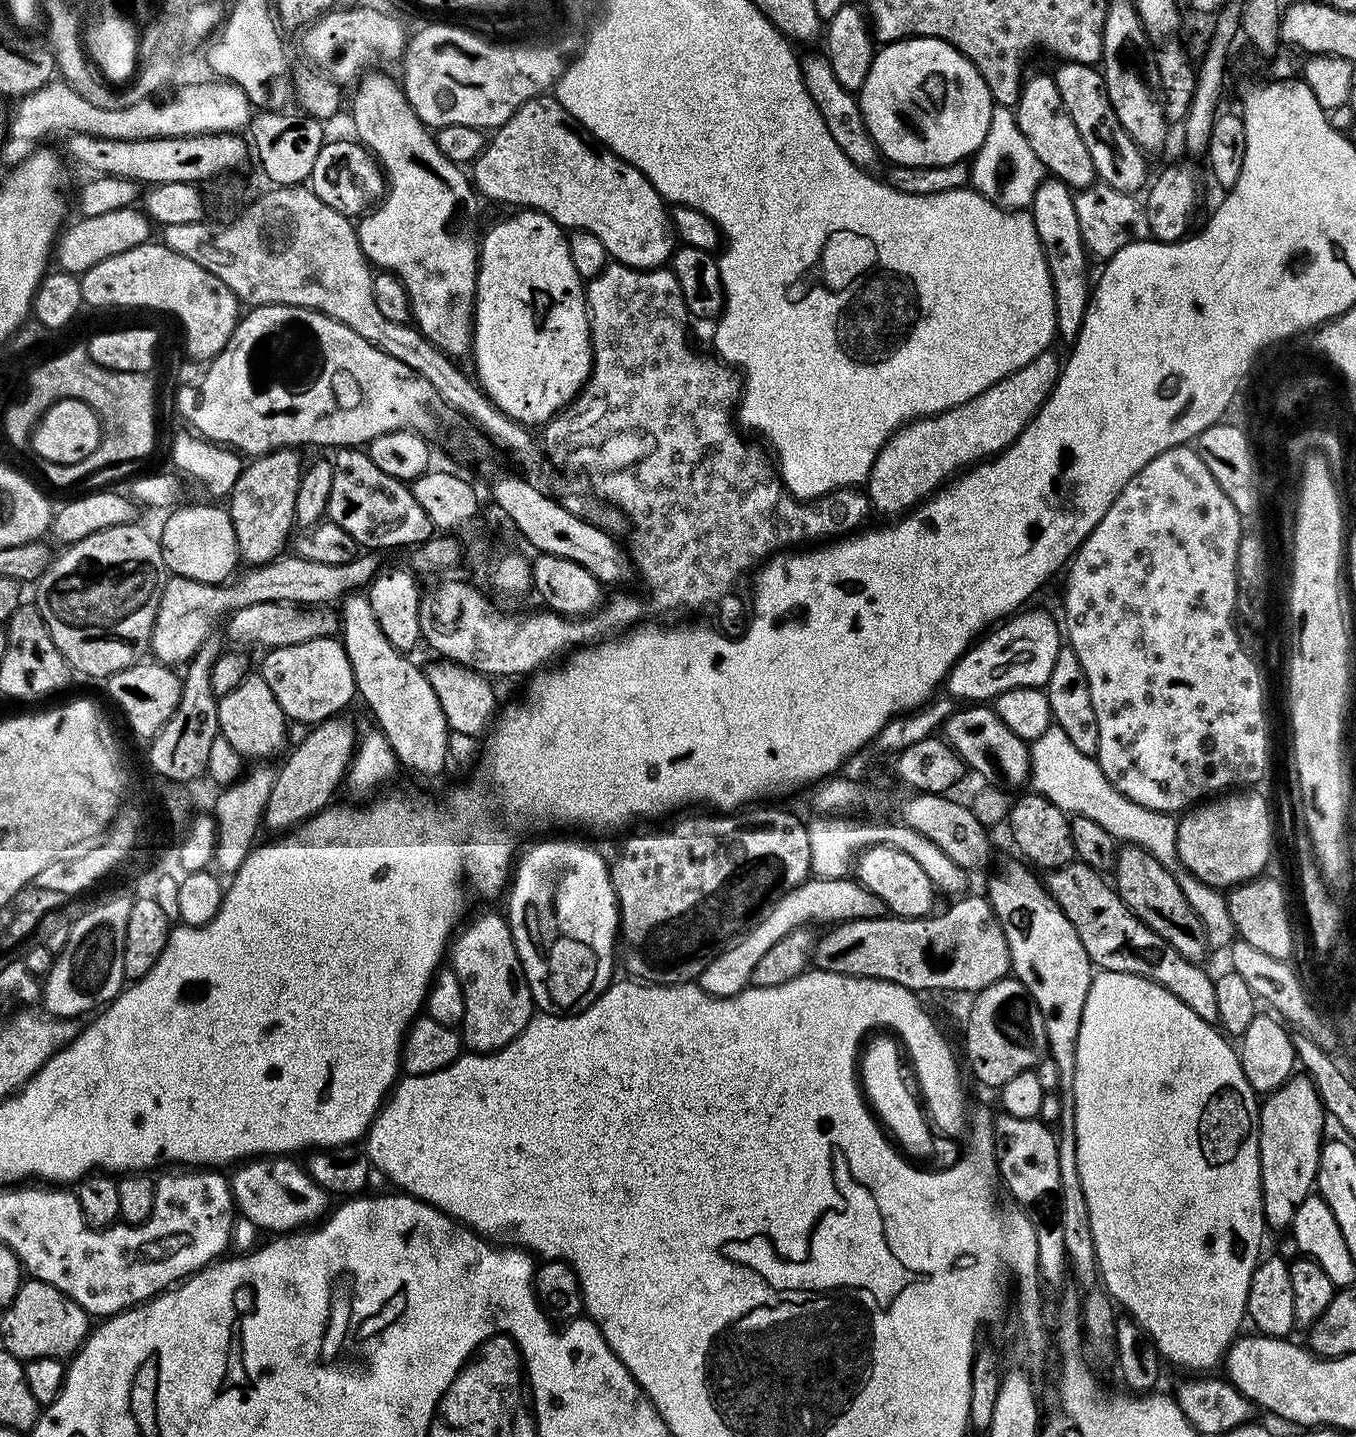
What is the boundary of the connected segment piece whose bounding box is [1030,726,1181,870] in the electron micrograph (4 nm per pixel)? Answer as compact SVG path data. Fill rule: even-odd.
M1055 726L1048 728L1042 738L1031 741L1030 788L1033 793L1044 796L1054 806L1067 814L1085 816L1098 823L1112 838L1121 836L1125 845L1136 844L1158 862L1174 870L1181 867L1178 858L1178 820L1167 812L1155 812L1138 806L1126 798L1106 778L1100 764L1093 757L1082 754L1070 742L1066 730Z

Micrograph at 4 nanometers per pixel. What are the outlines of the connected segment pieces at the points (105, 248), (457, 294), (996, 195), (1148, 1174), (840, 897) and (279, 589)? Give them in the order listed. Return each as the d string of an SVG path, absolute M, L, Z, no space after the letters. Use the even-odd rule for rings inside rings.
M136 206L123 208L122 210L110 210L110 214L85 216L77 219L77 221L77 224L69 223L67 227L61 231L54 245L54 260L55 263L60 263L57 265L59 271L62 272L83 274L86 270L90 270L90 266L98 266L98 262L106 262L106 258L110 258L114 254L122 254L126 250L134 250L136 244L147 244L153 239L153 221L148 219L147 212Z
M378 71L364 72L352 96L355 139L376 157L386 181L386 191L376 206L380 208L374 209L358 224L361 250L377 269L387 270L404 284L409 298L410 320L414 327L448 357L467 357L472 350L474 331L478 267L476 215L480 212L481 201L469 173L439 149L439 143L428 125L421 122L418 114L414 114L414 106L410 106L397 77L395 80Z
M1001 104L993 105L990 130L987 131L983 145L975 153L970 166L971 187L1005 210L1024 210L1031 205L1038 186L1045 178L1046 169L1044 164L1034 153L1034 150L1030 148L1030 144L1026 142L1025 136L1017 126L1015 111Z
M1097 971L1089 986L1089 994L1086 996L1085 1009L1082 1011L1081 1028L1078 1030L1076 1069L1074 1070L1074 1122L1076 1123L1076 1149L1078 1150L1078 1178L1082 1178L1082 1194L1086 1194L1086 1210L1090 1210L1090 1234L1094 1234L1094 1250L1096 1251L1096 1261L1100 1267L1100 1278L1108 1295L1127 1315L1135 1320L1138 1326L1154 1342L1154 1346L1160 1351L1161 1357L1172 1364L1177 1364L1180 1368L1193 1368L1196 1374L1204 1374L1223 1361L1228 1347L1232 1345L1238 1333L1241 1331L1240 1323L1245 1323L1248 1310L1248 1295L1250 1294L1250 1278L1254 1274L1256 1265L1261 1259L1260 1243L1264 1240L1266 1225L1264 1223L1264 1207L1262 1206L1262 1186L1260 1185L1260 1104L1258 1094L1246 1082L1246 1074L1240 1065L1240 1058L1235 1047L1227 1044L1229 1041L1213 1025L1206 1023L1190 1006L1185 1006L1183 1002L1178 1002L1170 990L1158 986L1153 980L1147 980L1134 974L1122 974L1121 972Z
M809 878L802 886L790 890L785 896L775 901L743 936L729 944L724 951L719 952L714 962L710 962L706 970L702 970L698 981L699 986L702 991L711 996L737 996L751 985L751 975L762 954L770 950L775 943L782 941L782 938L786 938L786 934L798 928L808 928L813 926L812 924L832 926L843 921L878 919L883 917L885 912L882 898L863 888L860 881L855 878L842 880Z
M362 552L348 563L333 566L313 562L295 554L284 554L270 563L251 565L238 580L225 584L208 584L171 575L164 584L162 598L152 627L153 659L183 665L191 660L202 642L216 630L215 626L227 615L258 602L294 604L297 606L328 606L347 594L367 587L383 569L379 553Z

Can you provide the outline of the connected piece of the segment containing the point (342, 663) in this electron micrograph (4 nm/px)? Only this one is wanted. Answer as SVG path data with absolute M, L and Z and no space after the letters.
M323 636L294 646L282 646L263 653L264 661L258 668L266 686L274 690L278 706L282 706L289 721L304 726L315 726L324 720L333 719L348 703L357 699L354 670L343 643L332 636Z

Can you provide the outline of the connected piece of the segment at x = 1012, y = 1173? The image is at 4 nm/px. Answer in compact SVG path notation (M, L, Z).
M1003 1114L995 1117L992 1126L992 1146L996 1153L996 1171L1019 1207L1044 1208L1057 1199L1060 1191L1058 1146L1056 1132L1037 1118L1014 1118Z

